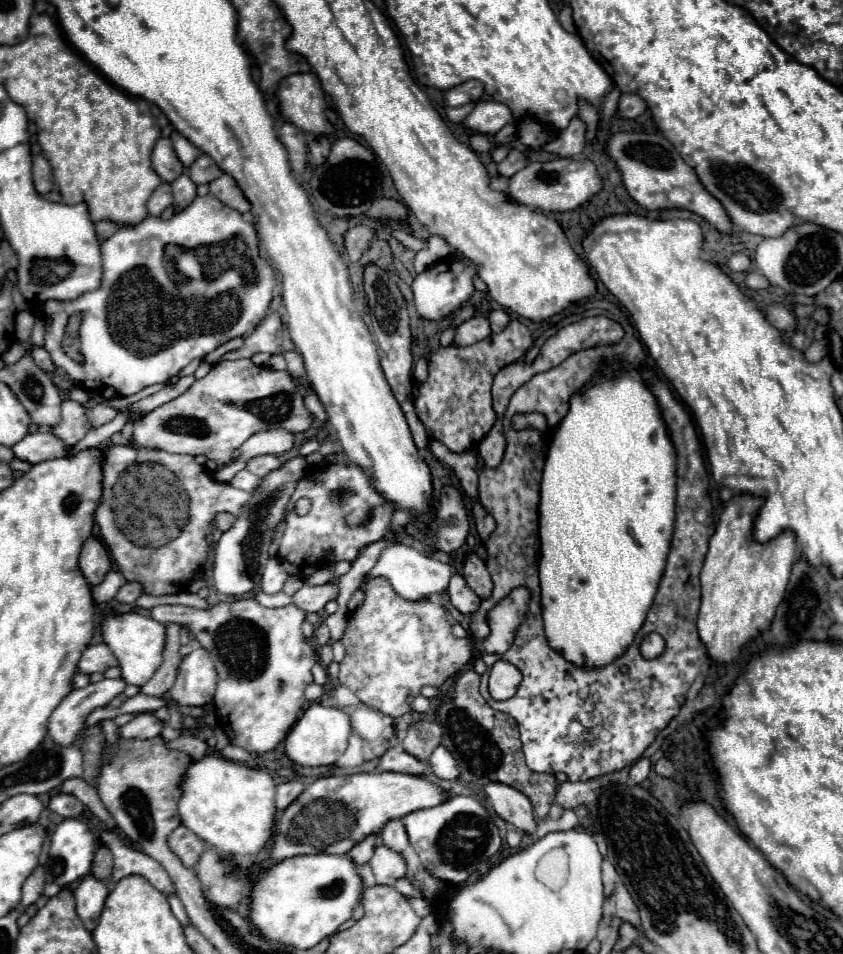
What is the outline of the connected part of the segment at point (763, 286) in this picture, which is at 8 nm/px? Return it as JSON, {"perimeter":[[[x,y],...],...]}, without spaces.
{"perimeter":[[[749,272],[747,278],[745,278],[745,284],[749,288],[753,288],[753,290],[767,290],[771,286],[769,280],[763,274],[759,274],[759,272]]]}

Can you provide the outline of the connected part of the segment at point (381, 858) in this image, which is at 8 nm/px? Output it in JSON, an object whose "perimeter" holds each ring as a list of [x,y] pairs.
{"perimeter":[[[377,846],[369,864],[373,868],[377,884],[393,886],[395,880],[403,878],[407,872],[407,862],[403,860],[403,856],[399,856],[399,852],[395,852],[387,846]]]}

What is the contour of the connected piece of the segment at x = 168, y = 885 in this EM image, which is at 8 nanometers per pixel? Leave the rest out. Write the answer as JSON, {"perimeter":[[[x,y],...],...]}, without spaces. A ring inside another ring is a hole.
{"perimeter":[[[119,838],[107,840],[107,846],[113,854],[113,874],[111,874],[113,882],[119,882],[121,878],[131,876],[131,874],[139,874],[145,880],[149,880],[159,892],[163,892],[163,894],[175,892],[171,878],[167,876],[167,872],[163,870],[163,866],[157,860],[123,844]]]}

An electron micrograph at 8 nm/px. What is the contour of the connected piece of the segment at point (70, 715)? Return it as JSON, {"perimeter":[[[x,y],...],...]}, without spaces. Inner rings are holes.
{"perimeter":[[[103,678],[97,684],[89,684],[83,690],[71,690],[49,718],[49,738],[57,744],[73,744],[77,732],[83,728],[85,716],[99,706],[107,706],[117,694],[125,690],[125,680]]]}

